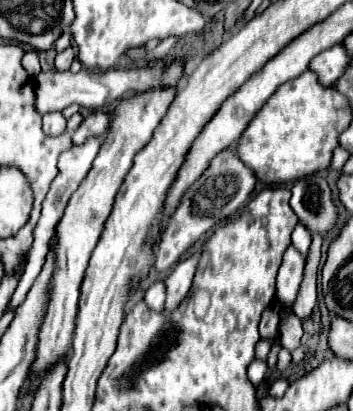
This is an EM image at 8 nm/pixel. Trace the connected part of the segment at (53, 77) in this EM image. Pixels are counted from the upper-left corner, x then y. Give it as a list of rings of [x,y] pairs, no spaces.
[[[174,62],[170,66],[154,66],[146,70],[86,70],[82,68],[78,74],[72,72],[58,72],[48,70],[34,76],[34,94],[36,94],[36,110],[40,114],[64,110],[70,104],[84,106],[88,110],[102,108],[104,104],[110,104],[118,98],[122,98],[126,92],[142,92],[146,88],[158,88],[158,86],[172,86],[182,78],[182,62]]]

